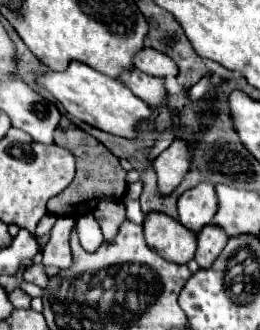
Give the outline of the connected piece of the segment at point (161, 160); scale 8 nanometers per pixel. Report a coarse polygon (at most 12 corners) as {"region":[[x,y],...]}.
{"region":[[184,140],[156,160],[158,190],[170,194],[190,168]]}

